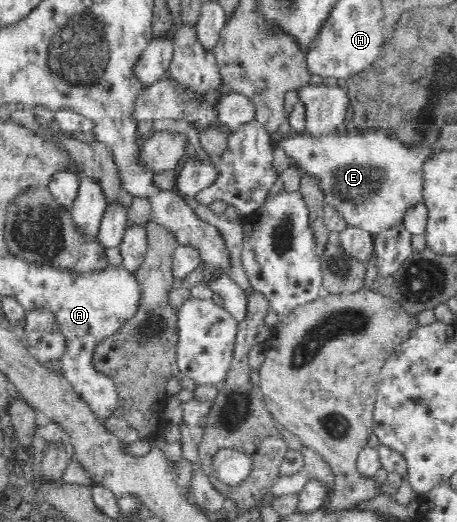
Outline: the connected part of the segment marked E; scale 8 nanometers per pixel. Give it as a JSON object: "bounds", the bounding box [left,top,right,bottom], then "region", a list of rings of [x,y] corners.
{"bounds":[275,126,434,236],"region":[[[379,126],[372,130],[357,130],[338,134],[337,131],[313,137],[308,134],[290,134],[287,137],[275,138],[275,145],[290,156],[291,164],[299,172],[308,172],[314,176],[324,192],[325,204],[336,209],[350,227],[371,232],[372,236],[383,230],[388,230],[396,224],[401,224],[406,211],[412,206],[423,202],[425,177],[423,168],[426,161],[432,160],[434,154],[426,144],[406,146],[398,140],[390,138],[390,134]]]}

